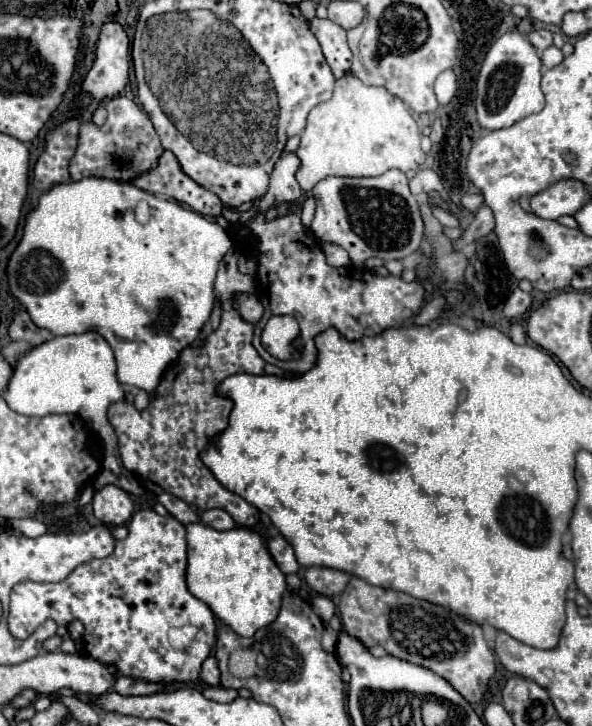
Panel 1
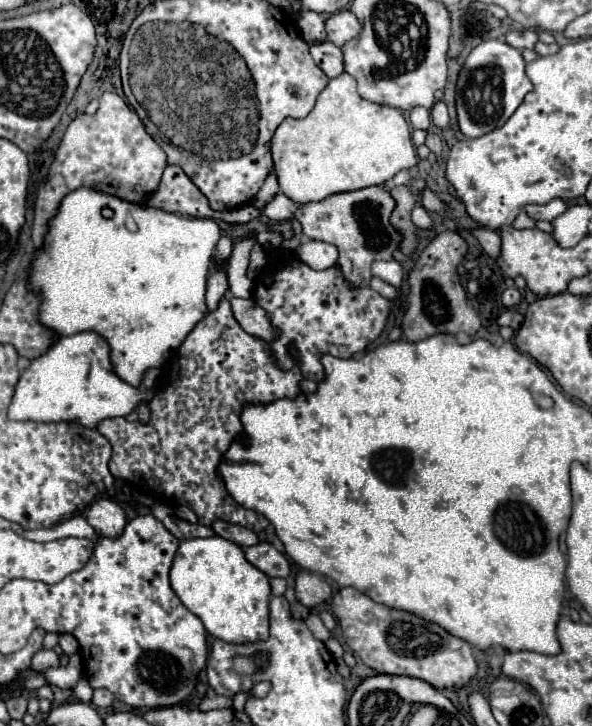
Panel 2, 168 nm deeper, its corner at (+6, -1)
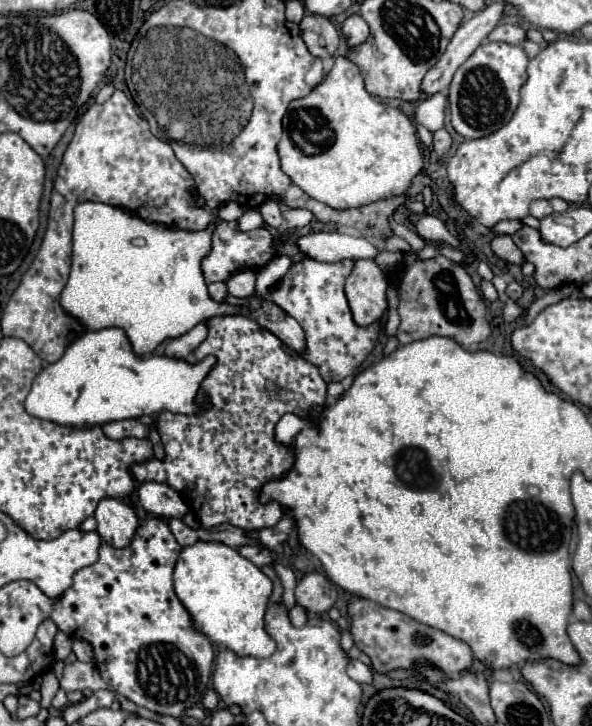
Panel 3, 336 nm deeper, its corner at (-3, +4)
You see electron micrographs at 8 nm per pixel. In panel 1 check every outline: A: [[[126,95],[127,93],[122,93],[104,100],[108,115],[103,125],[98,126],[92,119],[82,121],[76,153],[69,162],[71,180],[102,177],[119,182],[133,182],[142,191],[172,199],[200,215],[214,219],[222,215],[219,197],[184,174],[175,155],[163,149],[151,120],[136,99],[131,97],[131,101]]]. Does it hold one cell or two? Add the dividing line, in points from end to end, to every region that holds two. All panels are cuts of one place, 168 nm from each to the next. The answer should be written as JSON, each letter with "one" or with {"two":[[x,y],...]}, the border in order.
{"A":{"two":[[164,150],[158,158],[156,167],[148,172],[139,174],[133,181]]}}

